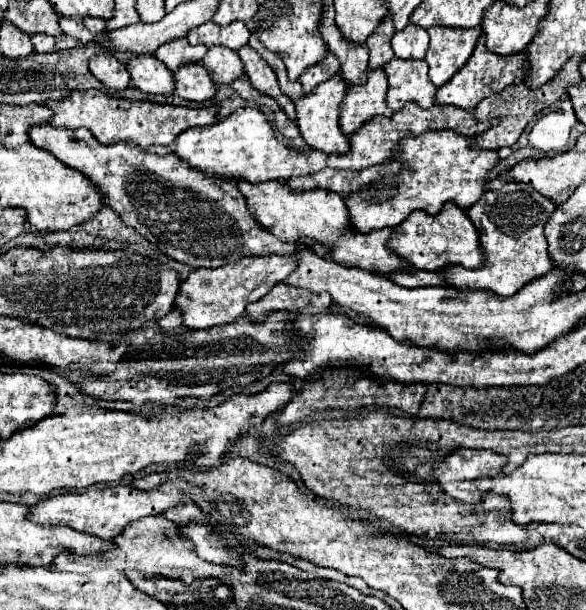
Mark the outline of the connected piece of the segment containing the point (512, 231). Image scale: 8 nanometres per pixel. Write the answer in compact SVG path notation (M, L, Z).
M509 181L499 191L487 191L473 209L467 211L473 225L479 229L481 247L485 251L485 265L479 271L465 269L461 265L453 265L445 269L447 285L457 289L485 289L497 295L509 297L517 289L525 287L529 281L549 273L555 269L555 261L551 261L547 253L547 241L543 235L545 223L555 211L555 203L549 197L539 195L527 183Z

